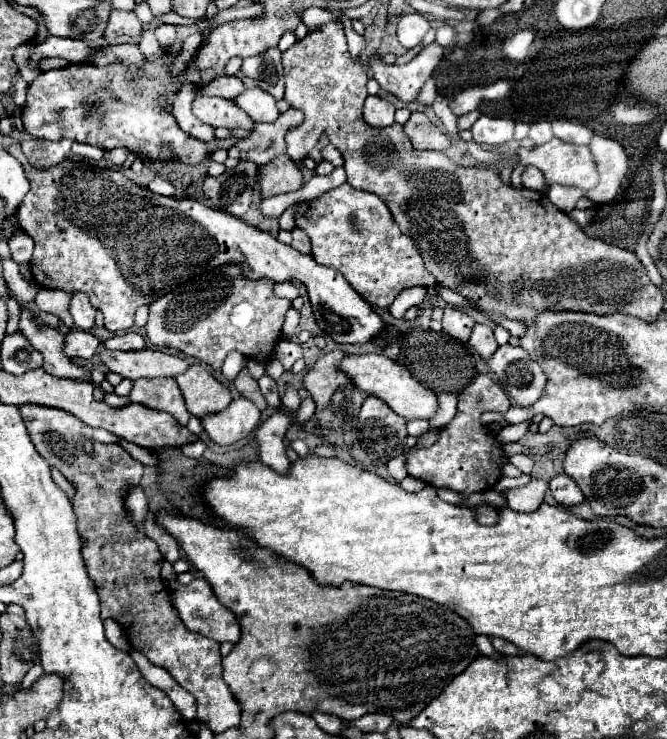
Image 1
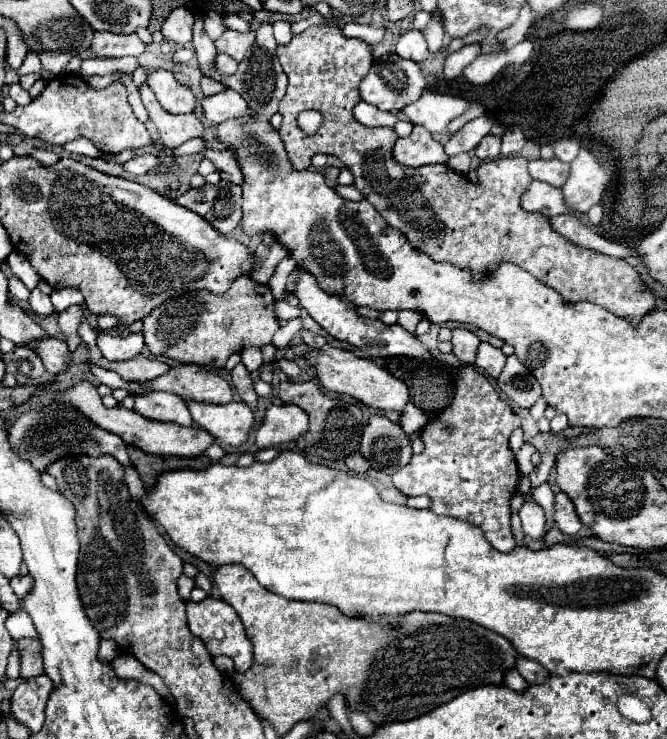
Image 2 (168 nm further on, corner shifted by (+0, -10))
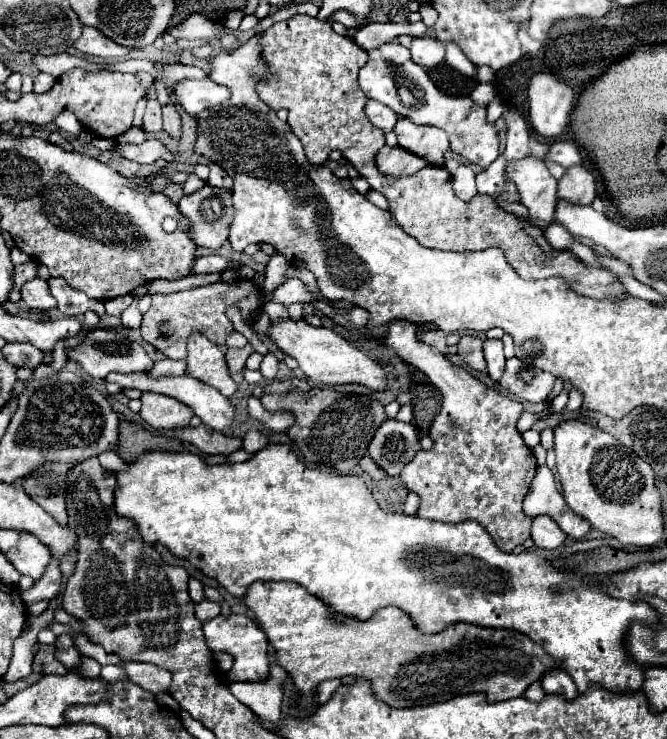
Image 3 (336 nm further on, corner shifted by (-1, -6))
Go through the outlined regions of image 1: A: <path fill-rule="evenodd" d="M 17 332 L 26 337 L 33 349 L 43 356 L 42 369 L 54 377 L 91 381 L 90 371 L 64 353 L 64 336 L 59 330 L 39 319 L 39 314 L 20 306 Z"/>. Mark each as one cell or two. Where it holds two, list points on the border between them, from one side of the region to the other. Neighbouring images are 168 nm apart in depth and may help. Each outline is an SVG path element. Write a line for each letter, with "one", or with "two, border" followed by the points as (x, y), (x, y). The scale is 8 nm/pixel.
A: one

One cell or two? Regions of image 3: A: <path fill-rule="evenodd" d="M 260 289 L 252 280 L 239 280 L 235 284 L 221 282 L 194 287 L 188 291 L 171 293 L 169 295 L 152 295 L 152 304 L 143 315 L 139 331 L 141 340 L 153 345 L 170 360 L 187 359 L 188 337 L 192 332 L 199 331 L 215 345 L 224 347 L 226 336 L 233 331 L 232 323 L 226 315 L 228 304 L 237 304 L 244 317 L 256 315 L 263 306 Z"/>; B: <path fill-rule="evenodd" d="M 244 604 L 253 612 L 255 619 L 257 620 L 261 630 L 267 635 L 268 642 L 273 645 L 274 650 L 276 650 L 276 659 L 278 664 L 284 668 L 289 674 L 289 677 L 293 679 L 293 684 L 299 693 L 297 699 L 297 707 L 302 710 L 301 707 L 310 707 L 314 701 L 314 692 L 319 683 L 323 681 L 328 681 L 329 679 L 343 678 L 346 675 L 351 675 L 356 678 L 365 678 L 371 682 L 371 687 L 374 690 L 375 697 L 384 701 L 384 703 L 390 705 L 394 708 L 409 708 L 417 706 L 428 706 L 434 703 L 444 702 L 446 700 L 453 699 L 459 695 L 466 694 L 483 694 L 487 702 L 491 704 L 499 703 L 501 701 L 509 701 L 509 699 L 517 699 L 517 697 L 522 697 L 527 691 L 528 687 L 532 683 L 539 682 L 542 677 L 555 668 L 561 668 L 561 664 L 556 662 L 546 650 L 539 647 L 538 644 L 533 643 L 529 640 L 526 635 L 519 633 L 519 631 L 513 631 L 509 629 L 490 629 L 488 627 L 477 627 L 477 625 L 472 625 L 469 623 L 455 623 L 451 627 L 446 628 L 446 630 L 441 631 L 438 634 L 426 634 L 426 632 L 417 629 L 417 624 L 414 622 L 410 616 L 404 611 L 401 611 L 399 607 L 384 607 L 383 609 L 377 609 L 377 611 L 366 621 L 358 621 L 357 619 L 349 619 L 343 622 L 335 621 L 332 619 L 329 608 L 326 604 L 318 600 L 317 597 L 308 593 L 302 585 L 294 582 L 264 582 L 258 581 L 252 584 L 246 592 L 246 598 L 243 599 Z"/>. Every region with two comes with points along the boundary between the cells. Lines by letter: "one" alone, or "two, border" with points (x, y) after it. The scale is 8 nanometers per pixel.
A: one
B: one

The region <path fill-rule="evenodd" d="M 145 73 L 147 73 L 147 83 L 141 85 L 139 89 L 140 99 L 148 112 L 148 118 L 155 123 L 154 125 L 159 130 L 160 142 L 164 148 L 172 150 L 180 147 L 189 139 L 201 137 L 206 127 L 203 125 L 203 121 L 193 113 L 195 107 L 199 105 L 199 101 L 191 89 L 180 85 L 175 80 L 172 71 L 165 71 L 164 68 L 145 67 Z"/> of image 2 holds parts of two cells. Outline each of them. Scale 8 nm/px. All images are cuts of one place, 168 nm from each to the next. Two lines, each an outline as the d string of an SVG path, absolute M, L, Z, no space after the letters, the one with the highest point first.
M145 67L145 73L147 73L146 84L151 87L157 101L167 113L189 114L199 105L191 89L180 85L172 71L165 71L159 67Z
M147 84L141 85L139 93L141 94L140 99L142 99L148 112L148 118L155 123L154 125L159 130L160 142L162 142L164 148L172 150L180 147L189 139L203 135L206 127L195 113L167 113Z

